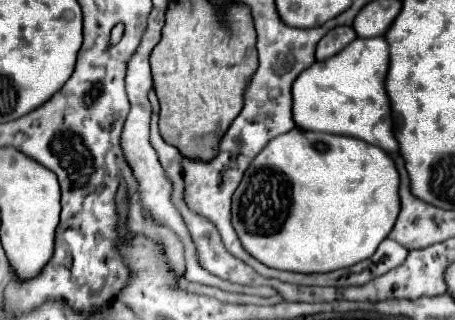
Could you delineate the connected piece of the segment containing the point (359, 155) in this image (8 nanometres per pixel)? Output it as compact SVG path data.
M292 129L272 139L246 169L242 183L232 195L232 225L242 247L266 267L294 273L344 269L370 257L380 241L388 237L388 231L392 231L400 211L398 183L394 161L380 147L354 137Z

